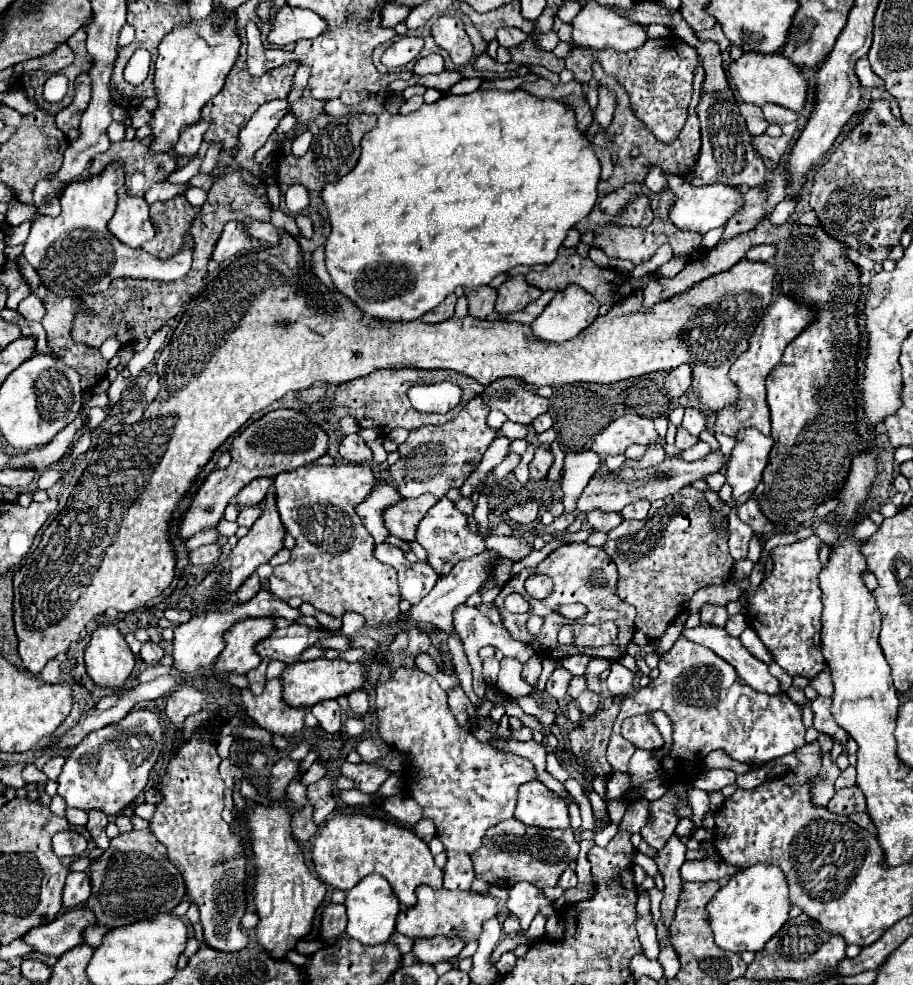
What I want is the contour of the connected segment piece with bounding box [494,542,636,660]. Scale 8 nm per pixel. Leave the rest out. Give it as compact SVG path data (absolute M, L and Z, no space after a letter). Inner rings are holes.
M576 542L576 544L564 544L562 548L550 552L538 566L536 566L536 572L540 574L546 574L554 580L554 590L550 592L550 596L546 596L544 600L536 600L536 598L528 598L530 602L530 610L526 614L510 614L508 610L504 610L504 598L506 594L510 592L518 592L518 586L524 586L524 580L526 576L522 576L522 572L518 576L514 576L512 580L506 582L506 586L500 590L500 594L496 596L494 600L494 606L498 608L500 616L502 616L502 624L504 628L510 632L512 638L516 640L522 640L526 644L530 644L536 652L540 654L546 654L546 652L554 652L558 650L558 642L556 642L556 636L558 636L558 630L564 626L564 624L596 624L596 622L604 622L604 620L614 620L618 624L619 638L613 642L610 647L604 646L598 649L598 657L617 660L624 652L626 652L626 646L632 642L632 634L634 634L634 608L628 606L626 602L622 602L616 594L616 580L618 580L618 570L616 570L616 564L610 560L610 556L602 550L602 548L590 548L586 546L584 542ZM572 602L580 602L588 608L588 614L584 618L578 618L578 620L568 620L564 618L562 614L556 612L556 606L562 606L562 604L572 604ZM530 614L538 614L544 618L544 624L542 624L542 632L540 636L530 636L524 628L526 620Z

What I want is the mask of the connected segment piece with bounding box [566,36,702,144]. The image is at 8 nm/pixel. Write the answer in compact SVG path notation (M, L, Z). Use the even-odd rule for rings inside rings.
M676 36L656 38L648 40L644 46L632 50L632 52L616 52L616 50L586 50L586 48L574 48L566 56L566 68L574 72L576 80L586 84L592 80L592 60L598 58L604 72L614 76L620 86L630 96L630 104L634 114L644 122L644 126L664 144L670 144L678 138L682 126L688 118L688 104L692 98L692 76L694 68L702 66L702 60L698 52L690 44L682 44L682 40L676 40Z

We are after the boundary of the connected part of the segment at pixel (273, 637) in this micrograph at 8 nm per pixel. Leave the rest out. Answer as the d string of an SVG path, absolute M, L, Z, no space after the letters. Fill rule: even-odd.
M290 624L286 628L276 628L268 638L256 644L256 652L268 660L280 660L284 664L294 664L300 660L300 654L310 648L318 638L328 634L318 632L308 626Z

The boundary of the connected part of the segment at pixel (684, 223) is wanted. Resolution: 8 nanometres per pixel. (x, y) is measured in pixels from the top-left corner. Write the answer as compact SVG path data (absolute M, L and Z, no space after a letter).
M664 172L664 178L676 196L676 202L670 206L670 220L680 230L692 230L698 234L706 234L712 228L724 226L728 216L732 216L742 206L742 196L732 186L724 186L724 184L692 186L690 182L682 180L680 176L668 176L668 172Z

